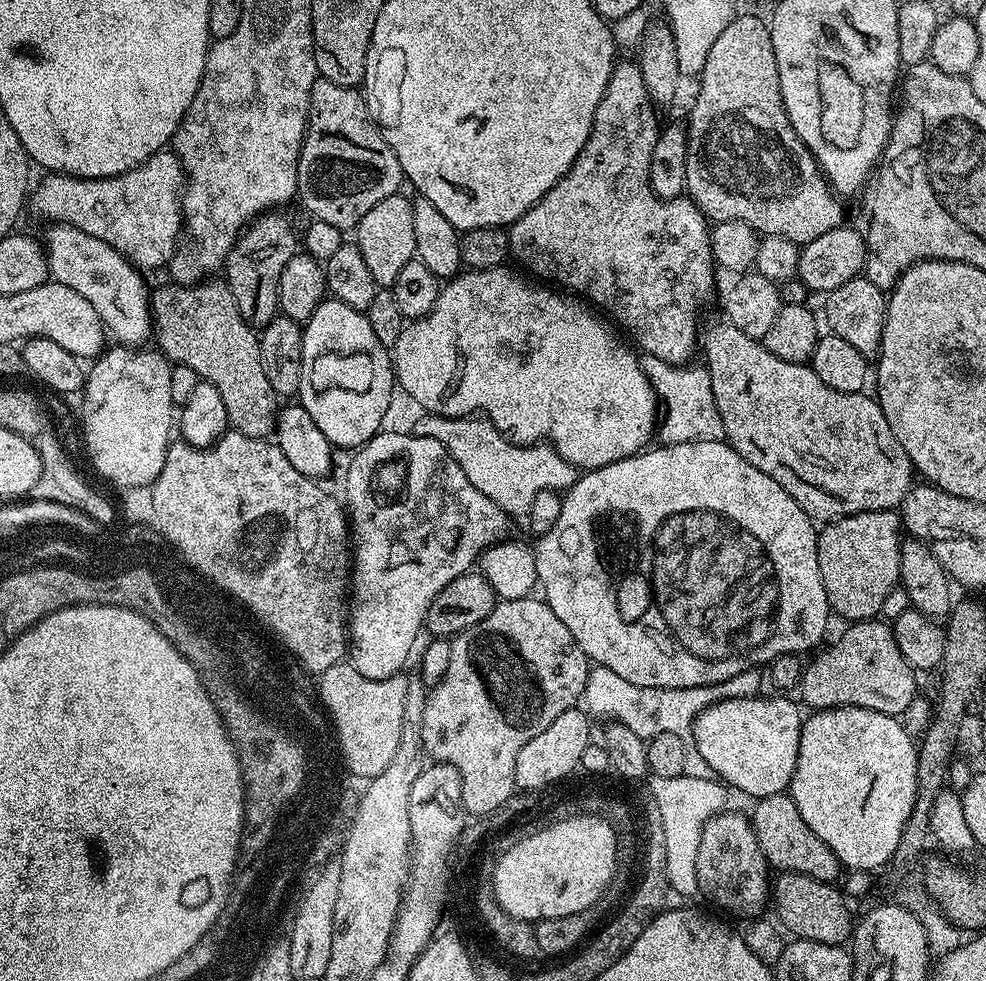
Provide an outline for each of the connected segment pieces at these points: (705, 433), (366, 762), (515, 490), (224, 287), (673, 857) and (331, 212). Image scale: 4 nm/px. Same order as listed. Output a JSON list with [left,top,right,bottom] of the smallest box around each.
[[642,355,724,445],[318,662,409,782],[381,387,578,514],[150,278,278,438],[651,774,729,898],[296,78,406,230]]

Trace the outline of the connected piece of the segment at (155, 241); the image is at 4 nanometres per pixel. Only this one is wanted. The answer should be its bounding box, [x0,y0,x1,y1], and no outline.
[30,151,186,270]

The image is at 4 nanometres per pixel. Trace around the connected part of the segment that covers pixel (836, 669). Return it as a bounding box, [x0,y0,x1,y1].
[799,618,918,717]

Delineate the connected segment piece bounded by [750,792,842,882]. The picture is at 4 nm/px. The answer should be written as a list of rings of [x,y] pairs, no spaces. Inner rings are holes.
[[[779,792],[773,796],[762,796],[755,801],[756,809],[750,812],[752,829],[758,838],[758,846],[768,860],[769,869],[777,873],[797,872],[806,874],[810,878],[818,878],[829,882],[841,879],[842,865],[840,859],[802,822],[802,814],[798,814],[798,806],[793,802],[791,795]]]

